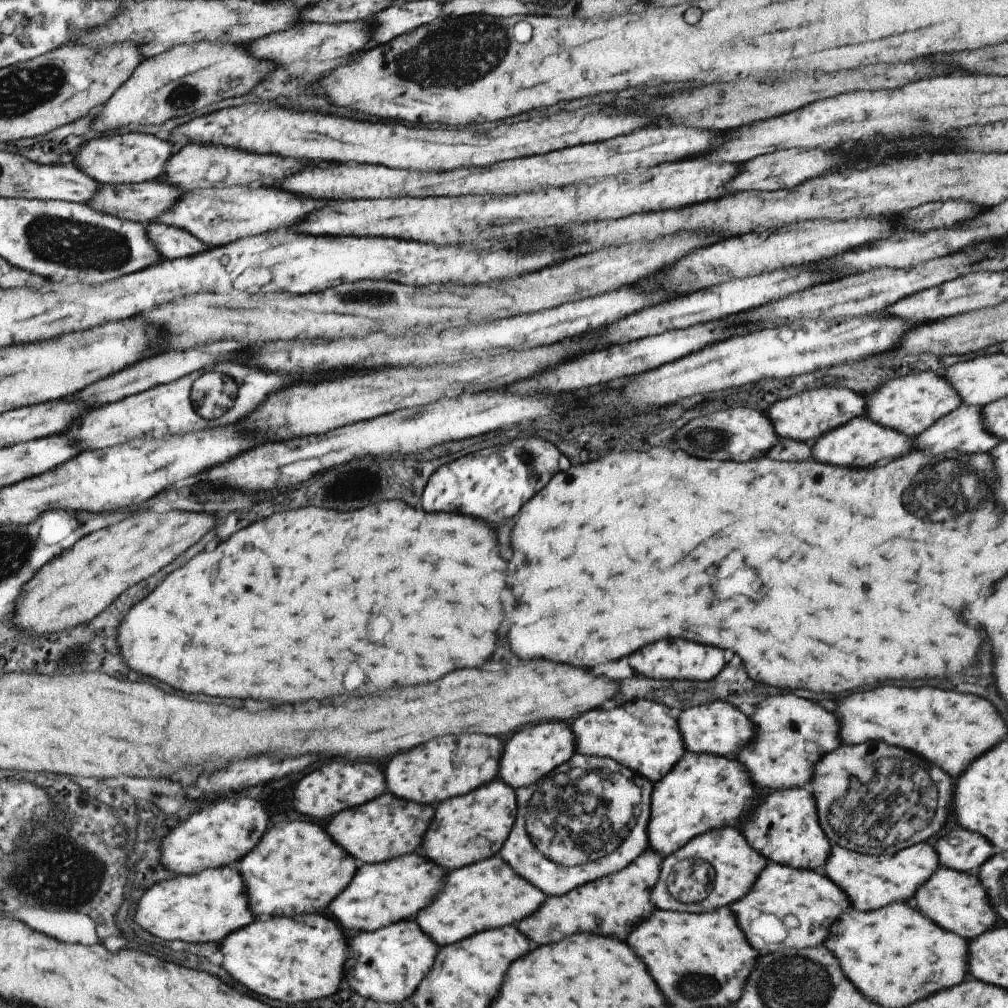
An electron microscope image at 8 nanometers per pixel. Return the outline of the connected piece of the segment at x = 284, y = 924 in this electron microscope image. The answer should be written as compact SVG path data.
M300 914L296 918L274 916L266 922L255 919L250 926L244 926L240 932L228 936L224 940L222 952L226 956L224 966L228 968L234 980L238 980L242 986L246 986L250 992L258 996L286 1004L318 1000L338 992L340 982L344 980L344 966L348 960L348 944L344 932L336 926L334 920L322 914Z

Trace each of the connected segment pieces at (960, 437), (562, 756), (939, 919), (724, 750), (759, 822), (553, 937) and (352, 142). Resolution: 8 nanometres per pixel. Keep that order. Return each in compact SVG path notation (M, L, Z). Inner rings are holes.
M962 403L949 415L938 419L930 428L913 438L912 450L926 451L927 455L937 457L942 454L950 454L958 451L964 454L985 453L991 451L1002 442L994 436L985 425L983 407Z
M546 722L536 728L516 732L504 746L504 756L500 760L500 779L515 790L529 787L557 770L561 764L567 763L576 752L577 744L568 722Z
M940 866L922 886L918 886L916 898L912 900L916 902L920 912L924 912L930 920L940 924L940 928L956 932L966 940L972 940L999 924L999 917L991 910L988 894L982 888L975 872L958 872Z
M714 701L709 705L700 705L684 709L678 718L680 732L684 736L686 750L698 754L710 752L713 755L734 758L751 742L754 736L755 726L751 718L744 714L736 705Z
M804 787L760 794L753 810L742 820L740 830L747 841L770 863L795 869L823 870L832 844L819 823L815 796Z
M648 848L626 868L614 872L612 876L574 888L563 896L547 895L546 900L542 902L542 908L538 908L528 920L522 920L518 928L536 946L554 944L564 936L570 936L576 932L616 936L620 940L626 940L634 926L642 924L646 918L650 918L650 912L657 910L652 904L650 894L660 877L663 860L664 856Z
M252 102L242 104L238 108L220 110L208 116L198 116L178 128L174 128L172 134L182 134L189 144L218 144L218 146L230 146L240 148L254 154L278 154L278 156L290 156L296 160L310 160L310 162L358 162L358 164L384 164L390 168L404 168L404 170L454 170L454 168L486 168L500 160L512 160L520 156L534 156L534 154L546 154L554 150L562 150L566 146L576 146L584 142L600 142L614 138L618 134L628 134L632 130L638 130L646 126L648 120L644 116L636 114L584 114L580 116L580 128L578 128L578 116L564 118L564 120L542 120L542 122L518 122L518 124L500 124L490 130L474 130L472 128L452 128L452 130L432 130L432 128L412 128L404 126L400 122L360 122L352 118L322 114L322 112L308 112L308 110L294 110L278 106L276 102Z

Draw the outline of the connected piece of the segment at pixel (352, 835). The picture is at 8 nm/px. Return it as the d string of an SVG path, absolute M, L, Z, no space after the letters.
M382 794L380 798L361 804L358 808L349 808L335 814L327 830L346 852L352 852L352 856L356 856L358 862L374 864L388 862L396 856L404 856L410 852L420 852L418 846L424 840L432 816L434 816L432 806L412 804L392 794Z

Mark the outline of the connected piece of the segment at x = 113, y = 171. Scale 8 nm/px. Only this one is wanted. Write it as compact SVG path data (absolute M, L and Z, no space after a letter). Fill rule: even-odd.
M112 132L82 144L75 165L100 185L139 184L154 181L164 174L164 166L174 154L172 147L172 143L150 134Z

